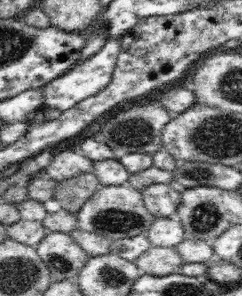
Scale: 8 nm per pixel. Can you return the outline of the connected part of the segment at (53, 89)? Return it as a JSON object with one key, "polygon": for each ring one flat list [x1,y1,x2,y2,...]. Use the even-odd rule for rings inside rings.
{"polygon":[[122,37,108,39,105,45,102,45,99,51,95,55,91,55,87,61,73,66,68,72,41,86,40,90,44,97,43,108,65,111,82,102,85,98,90,98,97,94,98,91,104,90,105,86,112,80,117,57,119,57,119,53,122,50,121,45]]}

